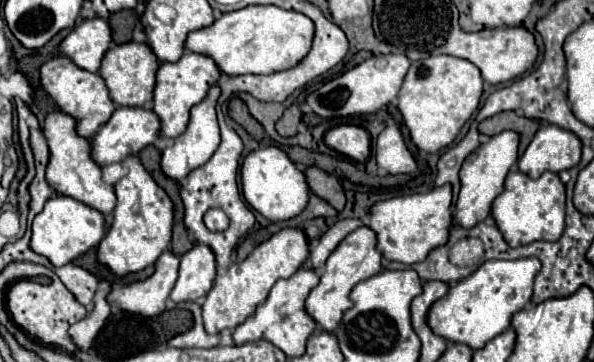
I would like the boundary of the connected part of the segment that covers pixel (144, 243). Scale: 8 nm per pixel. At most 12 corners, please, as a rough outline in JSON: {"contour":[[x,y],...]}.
{"contour":[[138,156],[122,162],[98,262],[118,278],[172,238],[172,200]]}

